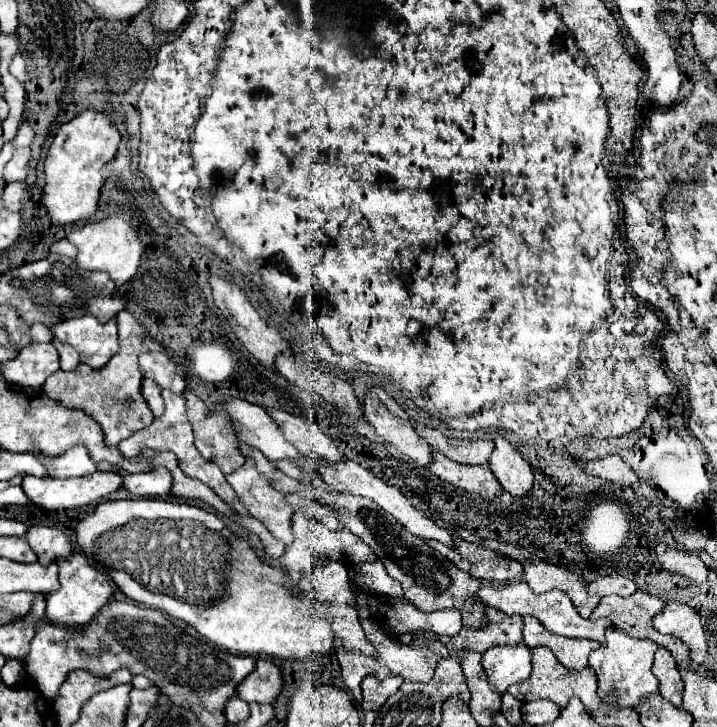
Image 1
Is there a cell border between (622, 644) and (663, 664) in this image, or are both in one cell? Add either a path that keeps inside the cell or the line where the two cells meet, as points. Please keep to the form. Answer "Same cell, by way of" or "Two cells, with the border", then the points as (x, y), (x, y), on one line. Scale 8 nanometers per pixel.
Two cells, with the border (658, 692), (659, 681), (658, 678), (654, 675), (654, 672), (652, 671), (652, 665), (654, 664), (655, 654), (656, 651), (659, 649), (659, 646)

